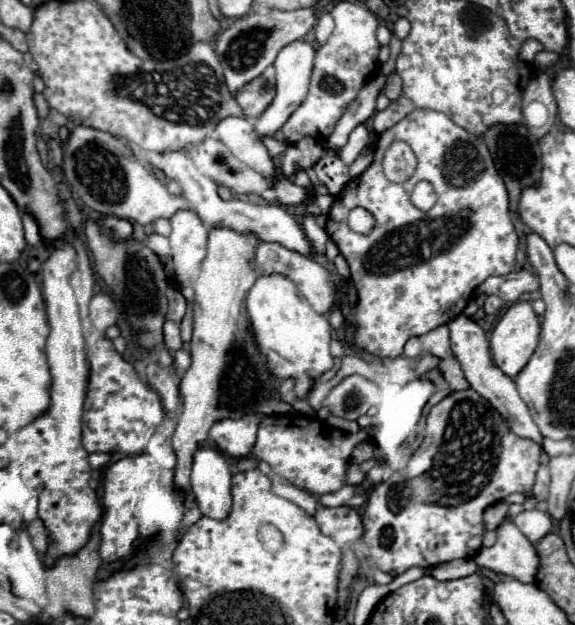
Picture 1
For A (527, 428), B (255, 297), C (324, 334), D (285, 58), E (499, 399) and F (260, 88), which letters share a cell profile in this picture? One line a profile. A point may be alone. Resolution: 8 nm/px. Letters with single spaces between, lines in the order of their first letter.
A E
B C
D
F

